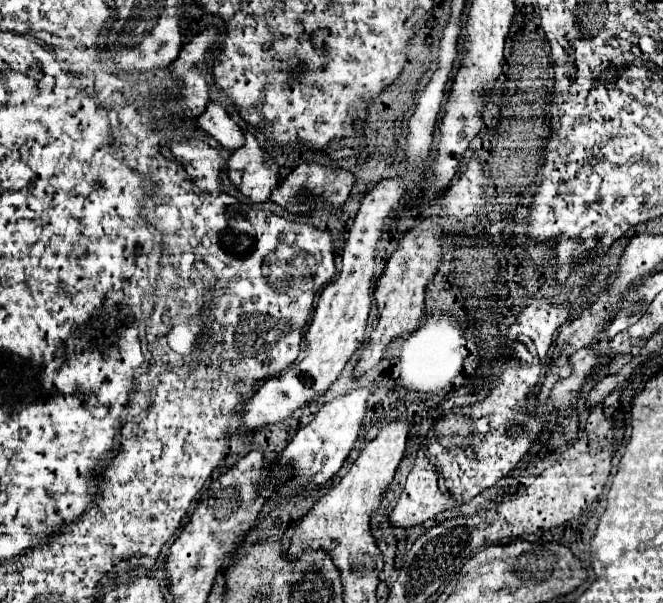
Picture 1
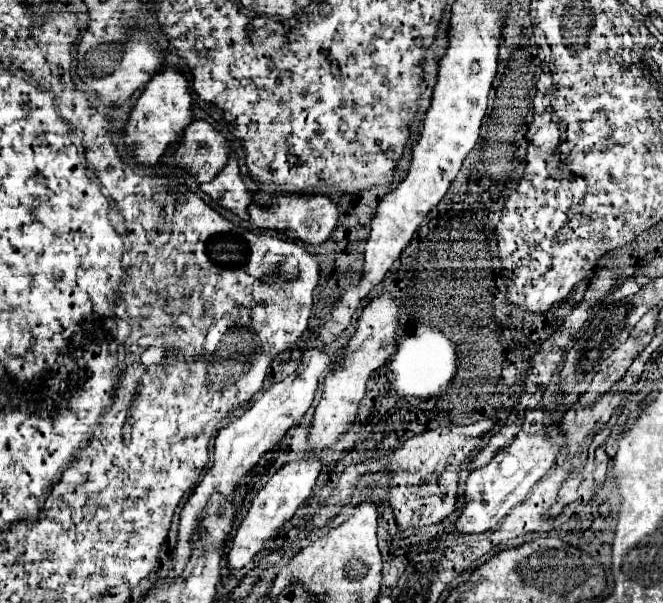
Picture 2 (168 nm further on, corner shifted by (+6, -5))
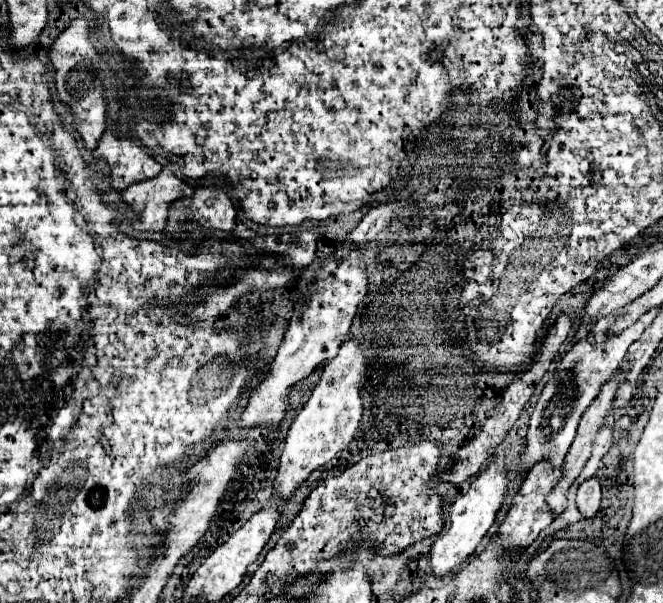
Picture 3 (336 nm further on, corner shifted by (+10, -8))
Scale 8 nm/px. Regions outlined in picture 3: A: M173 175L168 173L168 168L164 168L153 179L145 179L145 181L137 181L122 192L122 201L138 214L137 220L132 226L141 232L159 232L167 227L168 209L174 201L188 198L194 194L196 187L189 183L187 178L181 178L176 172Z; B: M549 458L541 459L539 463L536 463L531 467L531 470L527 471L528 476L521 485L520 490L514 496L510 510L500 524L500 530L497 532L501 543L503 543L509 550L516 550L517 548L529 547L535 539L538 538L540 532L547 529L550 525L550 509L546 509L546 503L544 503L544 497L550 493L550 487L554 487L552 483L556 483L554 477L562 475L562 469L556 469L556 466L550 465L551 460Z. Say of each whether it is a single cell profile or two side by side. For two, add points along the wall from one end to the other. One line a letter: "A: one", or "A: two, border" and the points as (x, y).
A: one
B: one

